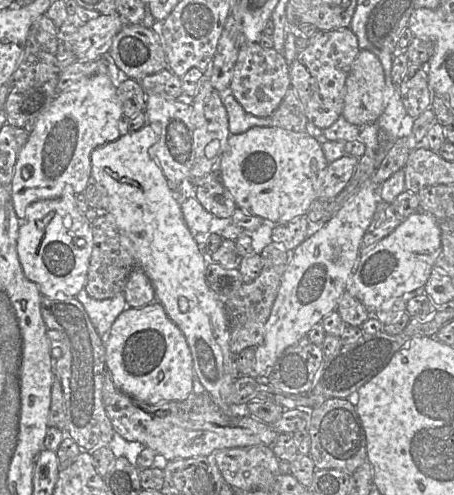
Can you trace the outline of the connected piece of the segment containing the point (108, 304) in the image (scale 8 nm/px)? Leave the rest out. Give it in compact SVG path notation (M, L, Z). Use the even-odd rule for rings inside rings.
M83 288L77 298L87 312L95 330L106 344L110 338L110 329L114 321L126 307L129 307L124 293L119 293L109 299L96 300L90 297L86 289Z

